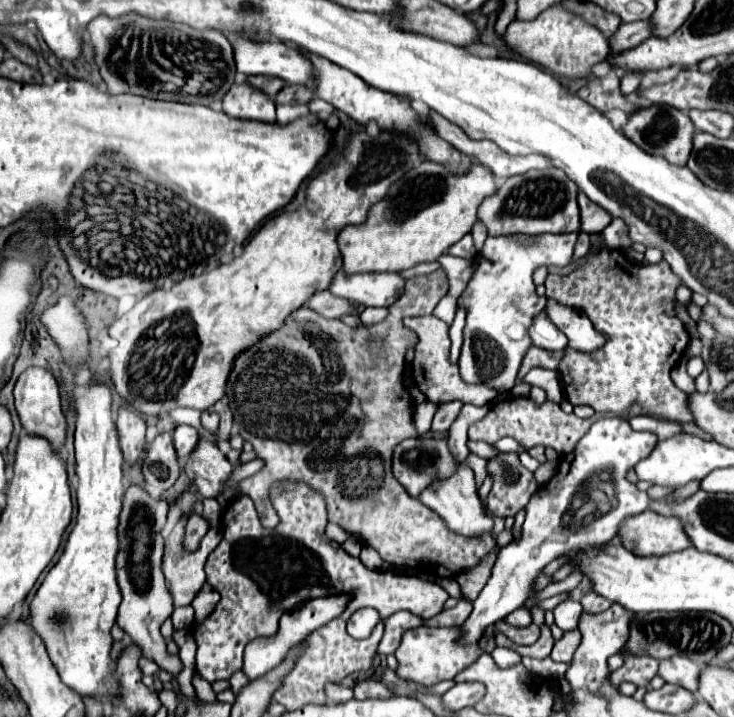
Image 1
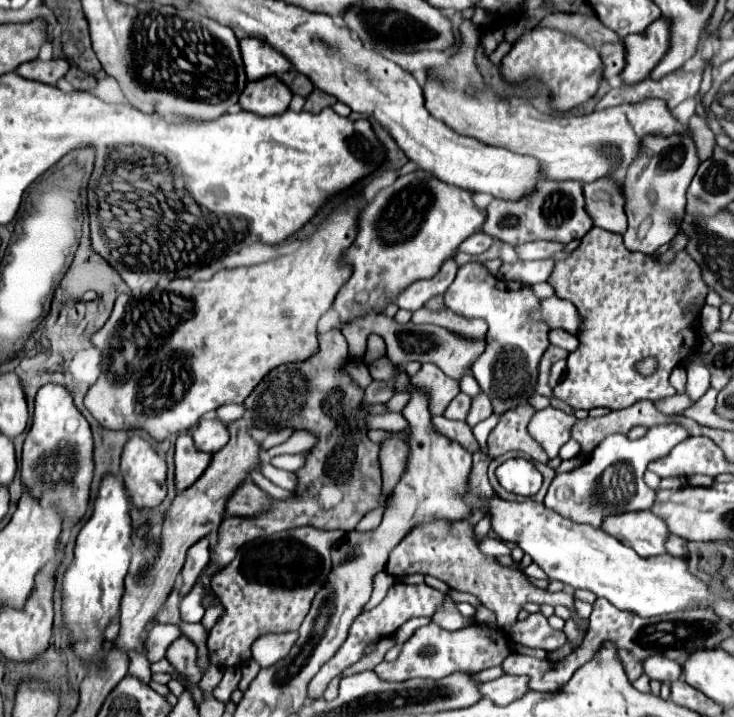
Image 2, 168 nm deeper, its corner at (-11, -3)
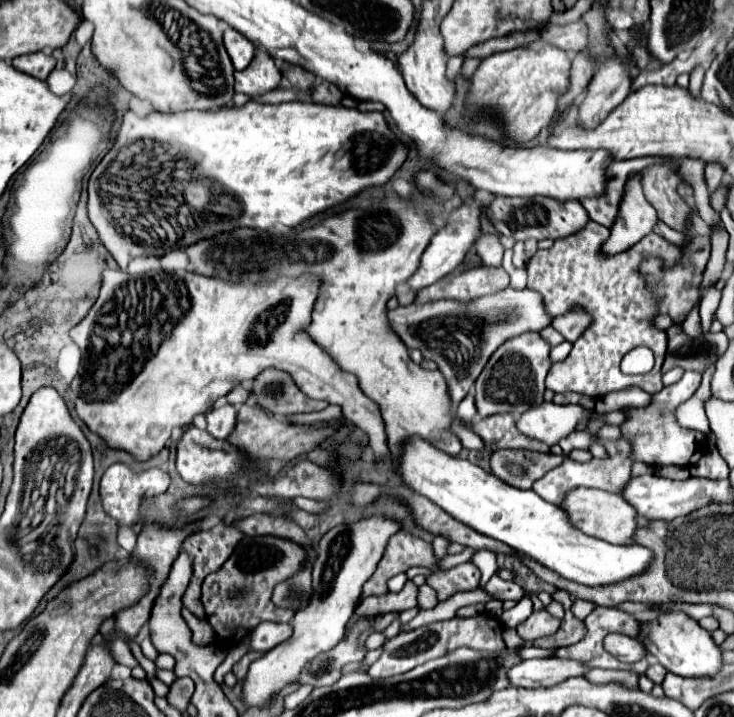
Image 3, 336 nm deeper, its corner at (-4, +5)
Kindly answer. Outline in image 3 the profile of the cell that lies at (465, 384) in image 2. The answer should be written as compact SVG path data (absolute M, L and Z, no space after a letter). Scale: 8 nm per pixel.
M473 391L459 403L459 407L457 407L457 417L461 419L461 421L465 421L465 423L469 423L471 421L471 417L477 413L477 409L475 406L475 399L473 399Z

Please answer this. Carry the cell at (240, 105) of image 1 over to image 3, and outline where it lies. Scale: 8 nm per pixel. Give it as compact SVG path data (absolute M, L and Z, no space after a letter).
M257 49L251 65L239 73L235 73L235 91L245 93L255 99L269 91L275 91L281 83L281 73L275 67L273 59L267 51Z

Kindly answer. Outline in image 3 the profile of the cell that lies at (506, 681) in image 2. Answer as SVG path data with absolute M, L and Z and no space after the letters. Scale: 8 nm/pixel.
M531 659L517 663L507 679L513 687L551 687L569 677L585 675L587 667L567 659Z

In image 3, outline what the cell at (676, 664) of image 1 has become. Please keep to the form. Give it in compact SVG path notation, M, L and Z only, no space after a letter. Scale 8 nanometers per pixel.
M617 633L605 637L605 649L623 663L637 663L649 655L639 639L629 639L627 635Z

